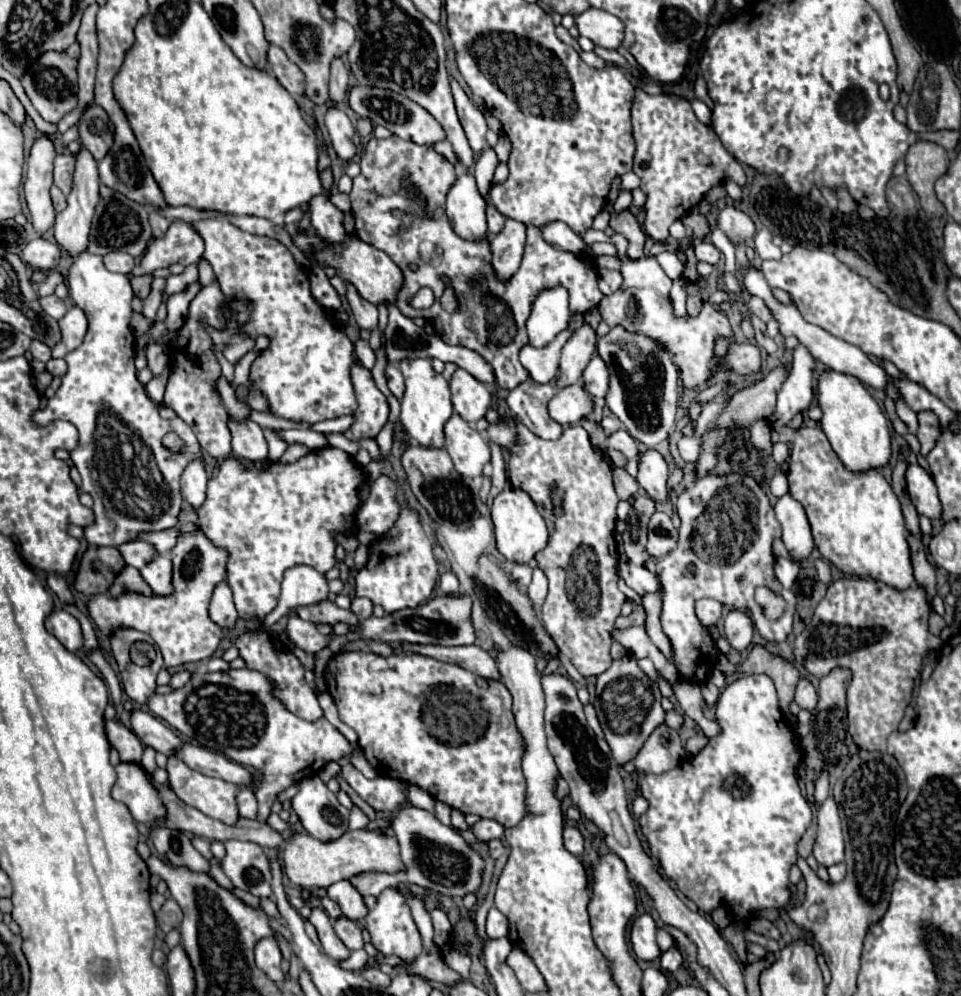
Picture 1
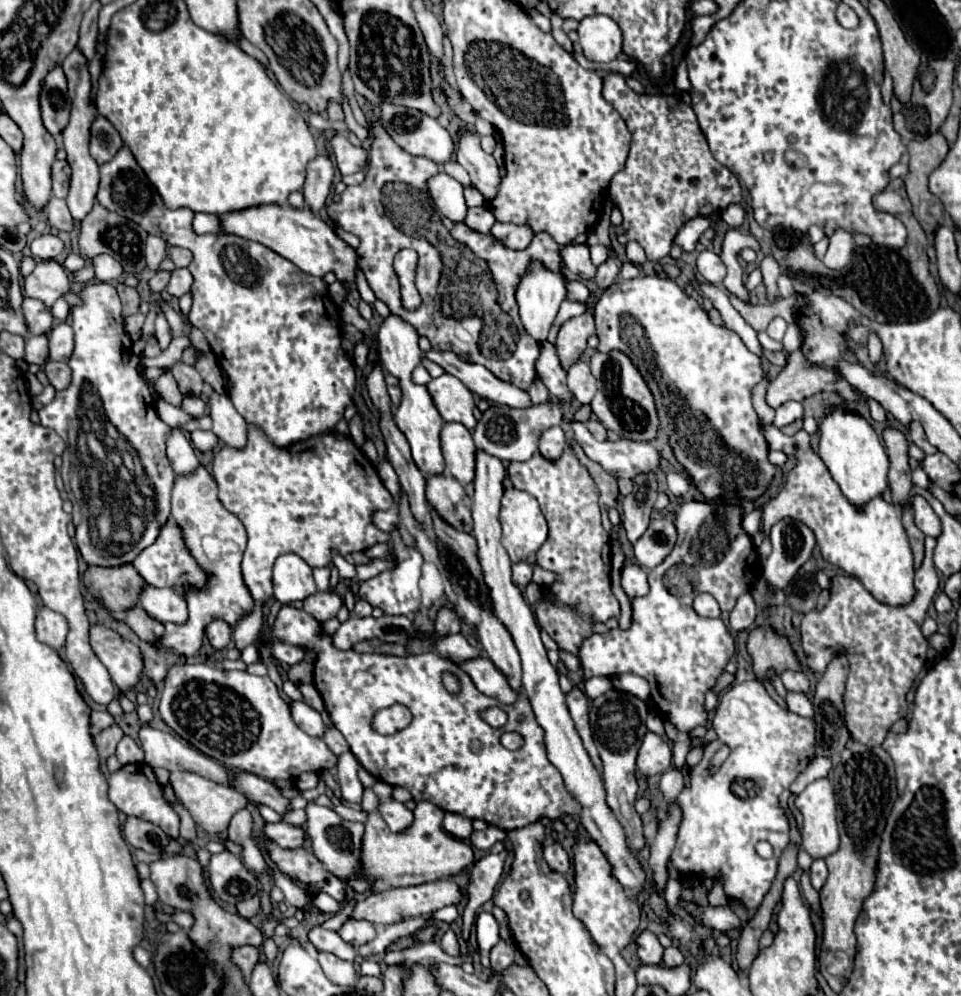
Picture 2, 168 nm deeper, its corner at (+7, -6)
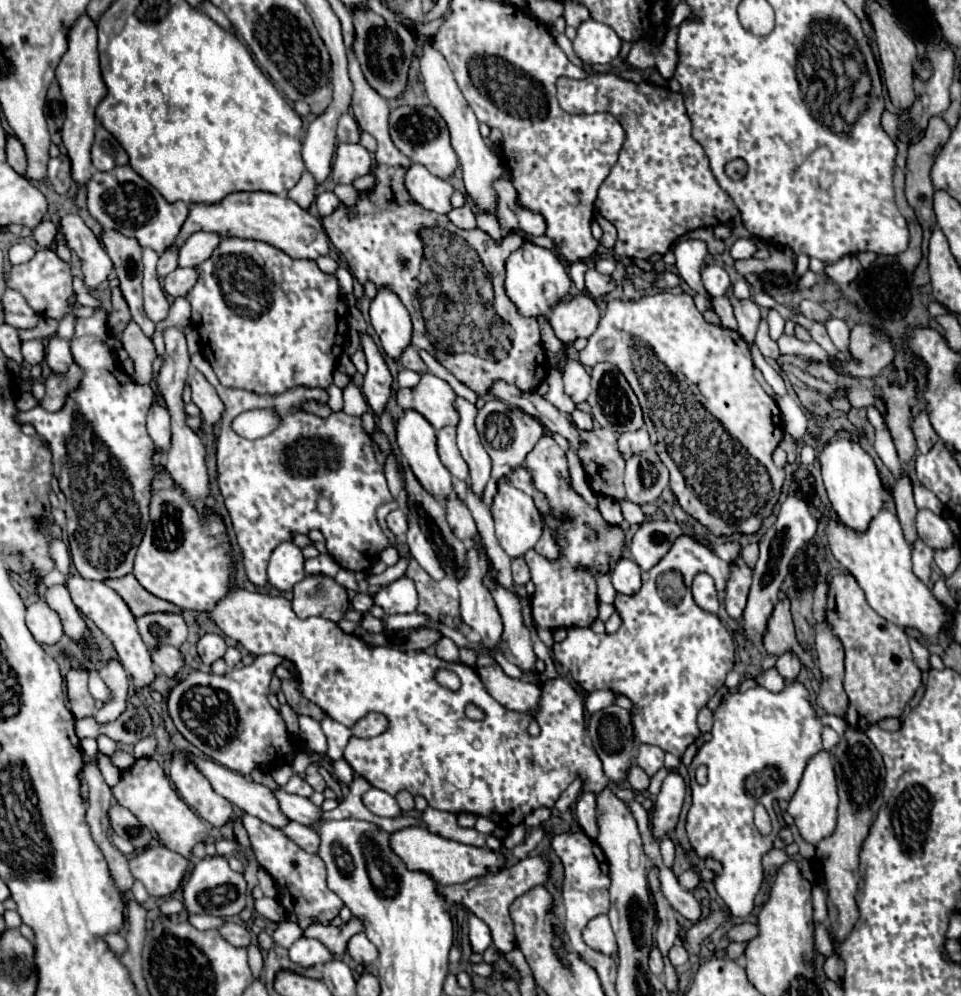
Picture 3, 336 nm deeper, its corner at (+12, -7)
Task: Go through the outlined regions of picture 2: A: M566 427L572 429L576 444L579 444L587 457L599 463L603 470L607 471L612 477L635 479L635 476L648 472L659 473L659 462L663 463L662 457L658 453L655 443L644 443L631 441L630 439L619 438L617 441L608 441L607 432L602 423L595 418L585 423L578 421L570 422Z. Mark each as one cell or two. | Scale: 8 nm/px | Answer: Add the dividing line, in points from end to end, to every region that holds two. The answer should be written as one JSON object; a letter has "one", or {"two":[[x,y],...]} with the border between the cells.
{"A":{"two":[[584,423],[586,429],[596,439],[600,441],[607,440]]}}

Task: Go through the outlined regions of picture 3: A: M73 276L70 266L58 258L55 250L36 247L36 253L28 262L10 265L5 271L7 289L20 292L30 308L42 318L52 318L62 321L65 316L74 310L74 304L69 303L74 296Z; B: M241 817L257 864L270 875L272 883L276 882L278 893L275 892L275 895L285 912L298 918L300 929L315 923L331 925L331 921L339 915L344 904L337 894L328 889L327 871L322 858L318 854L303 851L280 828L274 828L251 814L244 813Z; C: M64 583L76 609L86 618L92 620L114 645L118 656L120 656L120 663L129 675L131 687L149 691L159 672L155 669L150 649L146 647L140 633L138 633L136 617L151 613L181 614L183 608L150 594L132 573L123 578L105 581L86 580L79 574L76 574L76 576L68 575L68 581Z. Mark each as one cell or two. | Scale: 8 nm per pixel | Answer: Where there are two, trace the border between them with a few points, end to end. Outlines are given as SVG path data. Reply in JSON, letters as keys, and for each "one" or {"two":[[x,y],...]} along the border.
{"A":"one","B":"one","C":{"two":[[105,581],[123,599],[135,617]]}}

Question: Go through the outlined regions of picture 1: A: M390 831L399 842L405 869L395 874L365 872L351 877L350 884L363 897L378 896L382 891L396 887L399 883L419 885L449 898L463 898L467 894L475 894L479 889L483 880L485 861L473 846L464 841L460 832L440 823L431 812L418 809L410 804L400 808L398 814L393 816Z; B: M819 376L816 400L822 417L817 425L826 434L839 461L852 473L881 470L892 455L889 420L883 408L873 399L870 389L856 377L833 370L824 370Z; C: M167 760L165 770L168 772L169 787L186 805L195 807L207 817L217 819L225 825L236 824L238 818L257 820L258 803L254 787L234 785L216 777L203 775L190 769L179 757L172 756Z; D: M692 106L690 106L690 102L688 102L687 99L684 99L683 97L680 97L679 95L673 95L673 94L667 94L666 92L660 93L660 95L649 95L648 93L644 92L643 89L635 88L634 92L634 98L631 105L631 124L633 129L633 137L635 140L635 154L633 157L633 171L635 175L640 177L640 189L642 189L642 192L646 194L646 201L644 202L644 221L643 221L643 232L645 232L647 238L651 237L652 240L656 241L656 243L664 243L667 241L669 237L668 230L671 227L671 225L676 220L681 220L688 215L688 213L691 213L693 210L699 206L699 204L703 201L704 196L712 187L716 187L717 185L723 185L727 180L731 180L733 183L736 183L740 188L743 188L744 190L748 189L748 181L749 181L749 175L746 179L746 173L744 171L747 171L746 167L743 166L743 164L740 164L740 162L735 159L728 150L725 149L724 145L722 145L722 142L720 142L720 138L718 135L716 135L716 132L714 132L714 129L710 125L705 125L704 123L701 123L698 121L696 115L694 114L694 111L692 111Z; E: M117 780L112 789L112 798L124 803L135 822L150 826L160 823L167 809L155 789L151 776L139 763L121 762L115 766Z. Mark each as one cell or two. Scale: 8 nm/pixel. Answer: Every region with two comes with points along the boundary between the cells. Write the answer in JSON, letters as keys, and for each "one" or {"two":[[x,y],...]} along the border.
{"A":"one","B":"one","C":{"two":[[241,786],[236,795],[239,817]]},"D":"one","E":"one"}

